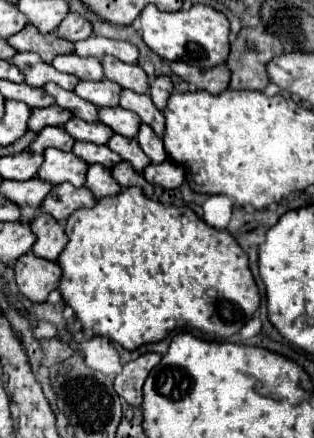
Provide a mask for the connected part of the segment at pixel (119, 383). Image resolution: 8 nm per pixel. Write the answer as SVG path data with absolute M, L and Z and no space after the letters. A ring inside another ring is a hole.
M147 352L147 354L141 354L137 360L123 364L121 374L117 374L115 378L115 392L131 406L139 406L143 400L141 398L143 382L149 376L151 368L159 364L159 360L161 360L161 354Z

